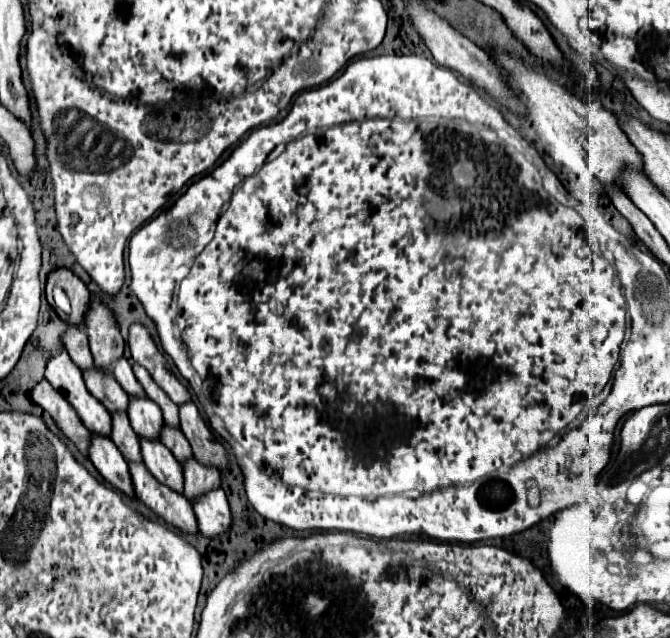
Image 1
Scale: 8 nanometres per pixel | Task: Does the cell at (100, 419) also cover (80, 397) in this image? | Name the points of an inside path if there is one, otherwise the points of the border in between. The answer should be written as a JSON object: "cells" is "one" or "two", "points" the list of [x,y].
{"cells":"one","points":[[100,413],[87,412]]}

